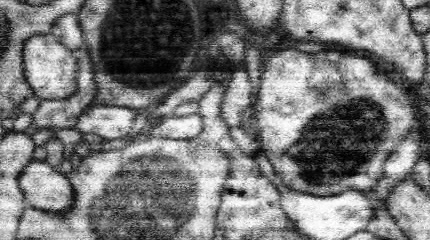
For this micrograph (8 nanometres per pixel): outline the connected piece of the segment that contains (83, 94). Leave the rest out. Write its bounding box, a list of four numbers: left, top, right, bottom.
[31,45,95,132]

